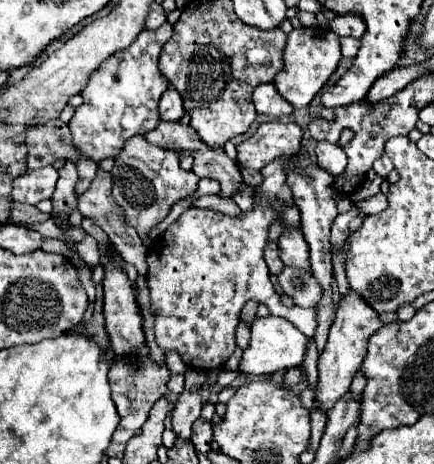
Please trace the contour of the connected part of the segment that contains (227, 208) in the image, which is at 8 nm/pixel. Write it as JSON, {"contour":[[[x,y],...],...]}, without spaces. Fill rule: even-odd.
{"contour":[[[208,195],[196,199],[192,204],[194,207],[202,209],[212,209],[222,212],[230,217],[236,217],[241,213],[238,205],[230,198],[220,197],[219,195]]]}

